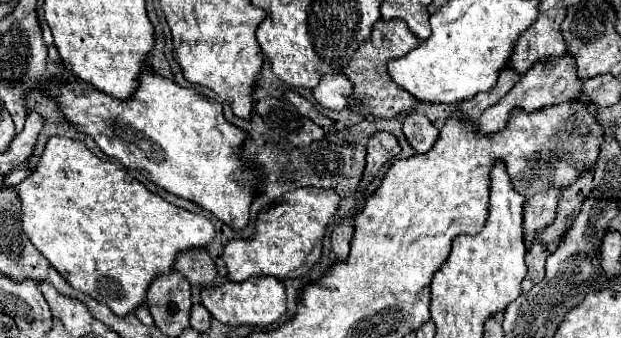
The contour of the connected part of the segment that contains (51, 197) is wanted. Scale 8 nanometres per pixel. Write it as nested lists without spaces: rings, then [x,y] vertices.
[[[66,137],[48,139],[36,169],[16,187],[16,191],[22,199],[22,227],[34,247],[76,291],[108,305],[116,315],[128,315],[146,305],[148,285],[156,277],[172,271],[178,253],[206,249],[216,237],[208,217],[164,201],[118,165],[96,157],[82,141]]]

